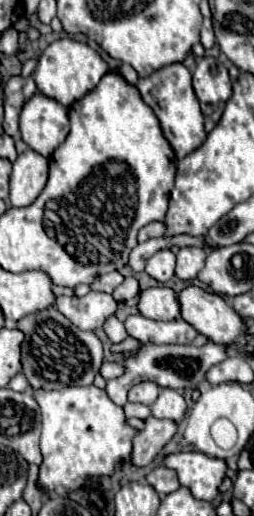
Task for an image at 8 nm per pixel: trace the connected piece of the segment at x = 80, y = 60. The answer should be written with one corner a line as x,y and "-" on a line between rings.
57,39
53,41
39,57
39,65
33,71
37,89
59,101
61,105
69,107
71,103
75,103
79,97
83,97
85,93
89,93
91,89
95,89
95,85
99,83
99,79
103,77
103,73
107,73
107,63
103,61
103,57
91,49
87,43
83,41
75,41
75,39

